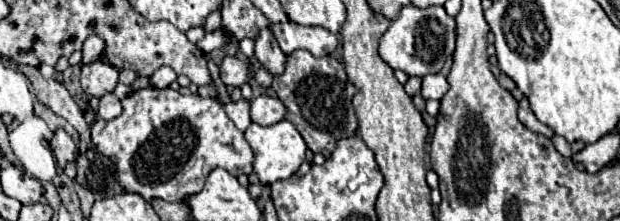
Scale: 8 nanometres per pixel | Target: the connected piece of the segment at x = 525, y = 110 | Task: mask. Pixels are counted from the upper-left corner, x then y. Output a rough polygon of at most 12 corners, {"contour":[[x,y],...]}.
{"contour":[[525,96],[519,102],[517,117],[527,129],[545,137],[551,129],[531,113]]}

